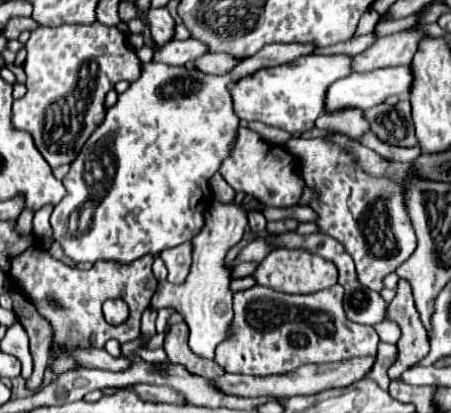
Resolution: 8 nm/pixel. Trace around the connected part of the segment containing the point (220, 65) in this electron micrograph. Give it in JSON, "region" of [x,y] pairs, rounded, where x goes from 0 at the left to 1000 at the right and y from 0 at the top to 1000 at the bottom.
{"region":[[[461,128],[461,133],[448,133],[443,143],[435,143],[426,157],[452,177],[466,177],[466,182],[497,182],[497,177],[510,177],[537,143],[532,138],[514,138],[506,128]]]}

